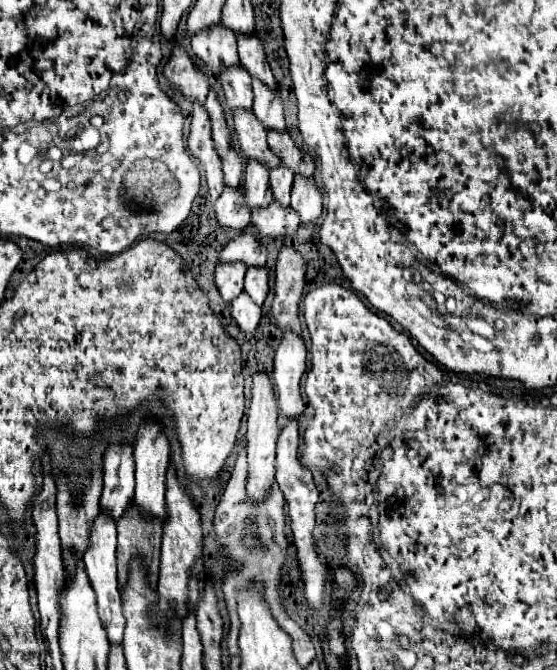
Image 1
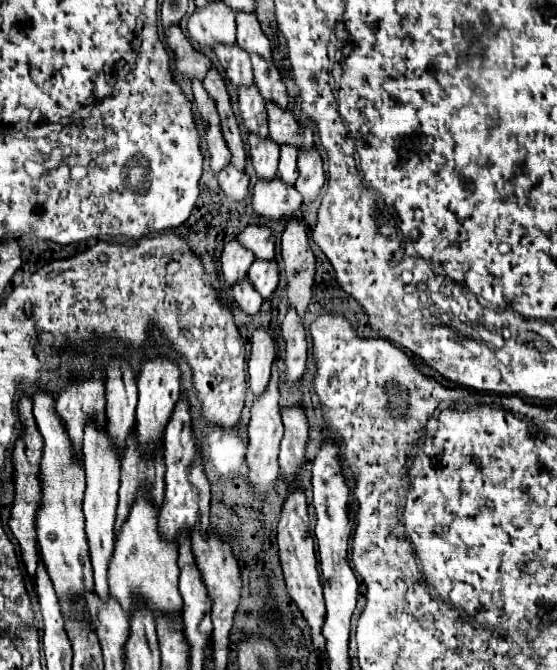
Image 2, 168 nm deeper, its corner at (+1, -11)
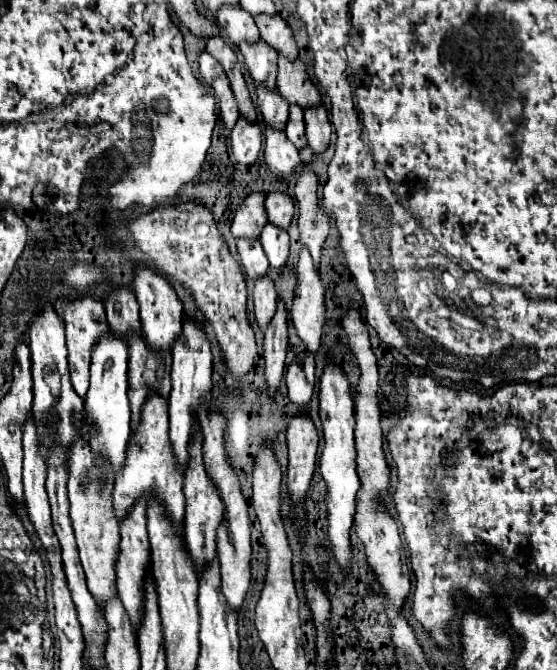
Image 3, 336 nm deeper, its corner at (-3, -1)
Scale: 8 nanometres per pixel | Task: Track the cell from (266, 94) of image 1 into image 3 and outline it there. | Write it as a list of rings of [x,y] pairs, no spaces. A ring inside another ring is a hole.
[[[256,14],[254,20],[256,20],[256,26],[258,26],[264,42],[274,46],[274,50],[278,54],[284,54],[290,60],[294,60],[298,56],[298,46],[292,36],[292,30],[280,14]]]

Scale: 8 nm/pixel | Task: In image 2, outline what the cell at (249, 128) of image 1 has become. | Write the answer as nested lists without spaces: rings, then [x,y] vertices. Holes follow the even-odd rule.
[[[248,86],[248,88],[238,90],[238,106],[240,106],[244,130],[248,134],[260,134],[260,138],[268,138],[266,106],[264,106],[256,86]]]

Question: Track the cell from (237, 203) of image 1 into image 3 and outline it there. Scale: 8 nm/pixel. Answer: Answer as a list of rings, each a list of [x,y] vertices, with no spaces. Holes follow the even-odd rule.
[[[238,118],[238,122],[232,128],[230,140],[234,158],[244,166],[254,164],[262,146],[262,130],[258,122],[244,122],[244,118]]]

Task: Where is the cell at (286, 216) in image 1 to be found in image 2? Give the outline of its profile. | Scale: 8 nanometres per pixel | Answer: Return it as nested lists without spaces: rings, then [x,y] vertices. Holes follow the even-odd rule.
[[[274,178],[270,182],[258,180],[252,190],[252,208],[258,218],[264,218],[268,222],[278,220],[290,220],[300,210],[300,194],[282,184],[280,178]]]

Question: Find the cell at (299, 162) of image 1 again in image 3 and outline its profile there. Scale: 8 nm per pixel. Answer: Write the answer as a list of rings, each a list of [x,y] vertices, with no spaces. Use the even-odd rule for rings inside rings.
[[[280,56],[276,86],[280,94],[288,98],[288,102],[296,102],[302,108],[322,100],[318,86],[308,78],[306,66],[300,58],[296,58],[296,62],[288,62],[284,56]]]

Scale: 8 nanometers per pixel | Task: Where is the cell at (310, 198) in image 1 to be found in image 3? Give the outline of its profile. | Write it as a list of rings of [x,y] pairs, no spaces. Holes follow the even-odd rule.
[[[320,102],[320,106],[312,106],[312,110],[304,110],[304,120],[306,120],[308,146],[312,148],[314,154],[322,154],[328,148],[332,134],[332,126],[324,104]]]

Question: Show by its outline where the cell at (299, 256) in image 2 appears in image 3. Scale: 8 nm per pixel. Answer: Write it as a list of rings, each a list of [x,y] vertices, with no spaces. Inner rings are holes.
[[[304,146],[300,150],[300,160],[304,162],[304,170],[300,170],[298,174],[298,182],[294,186],[294,198],[296,198],[296,206],[298,206],[298,230],[302,236],[302,244],[310,250],[314,262],[320,262],[320,250],[322,244],[328,236],[328,216],[326,212],[322,212],[320,202],[318,202],[318,176],[316,172],[310,168],[312,164],[312,150],[308,150],[308,146]]]

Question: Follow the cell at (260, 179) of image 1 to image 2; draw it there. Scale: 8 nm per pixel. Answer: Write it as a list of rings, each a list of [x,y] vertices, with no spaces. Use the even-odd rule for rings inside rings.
[[[250,134],[248,144],[250,144],[250,160],[258,180],[274,180],[278,170],[278,154],[280,154],[278,144],[272,142],[270,138],[260,140],[256,134]]]

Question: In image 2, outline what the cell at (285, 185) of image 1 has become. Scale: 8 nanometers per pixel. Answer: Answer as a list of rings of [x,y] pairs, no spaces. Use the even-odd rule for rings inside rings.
[[[284,146],[284,148],[280,148],[278,178],[280,178],[284,184],[290,184],[290,186],[294,186],[296,176],[298,176],[298,170],[296,170],[296,156],[298,156],[298,150],[296,150],[294,146]]]

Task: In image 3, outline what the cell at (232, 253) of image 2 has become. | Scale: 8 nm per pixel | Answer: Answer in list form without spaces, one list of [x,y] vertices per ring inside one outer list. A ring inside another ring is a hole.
[[[254,190],[250,192],[244,202],[238,206],[234,222],[232,222],[232,234],[236,238],[244,236],[244,238],[258,238],[264,224],[268,222],[266,214],[264,214],[264,198],[266,192],[262,190]]]

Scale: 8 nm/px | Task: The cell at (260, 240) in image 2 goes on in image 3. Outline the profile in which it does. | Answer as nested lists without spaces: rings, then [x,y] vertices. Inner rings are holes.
[[[274,190],[268,194],[266,198],[266,212],[268,212],[268,220],[280,228],[288,228],[292,218],[294,218],[294,198],[288,192],[282,190]]]

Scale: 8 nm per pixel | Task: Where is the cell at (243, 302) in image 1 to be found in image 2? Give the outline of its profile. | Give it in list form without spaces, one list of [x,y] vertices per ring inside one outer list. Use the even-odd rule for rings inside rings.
[[[248,278],[240,280],[238,284],[232,286],[232,294],[234,294],[234,300],[238,304],[238,308],[244,312],[244,314],[258,314],[260,312],[260,304],[262,304],[262,298],[260,294],[252,288],[252,284],[248,282]]]

